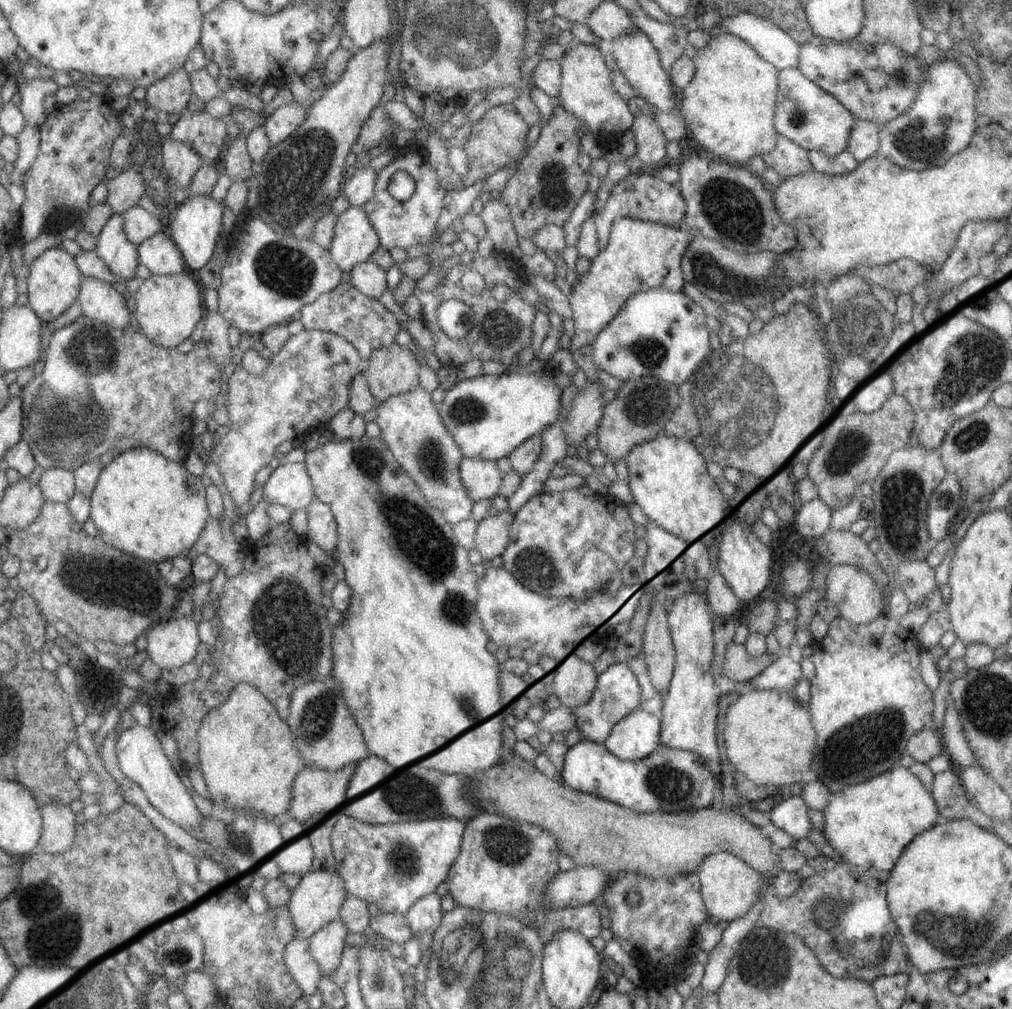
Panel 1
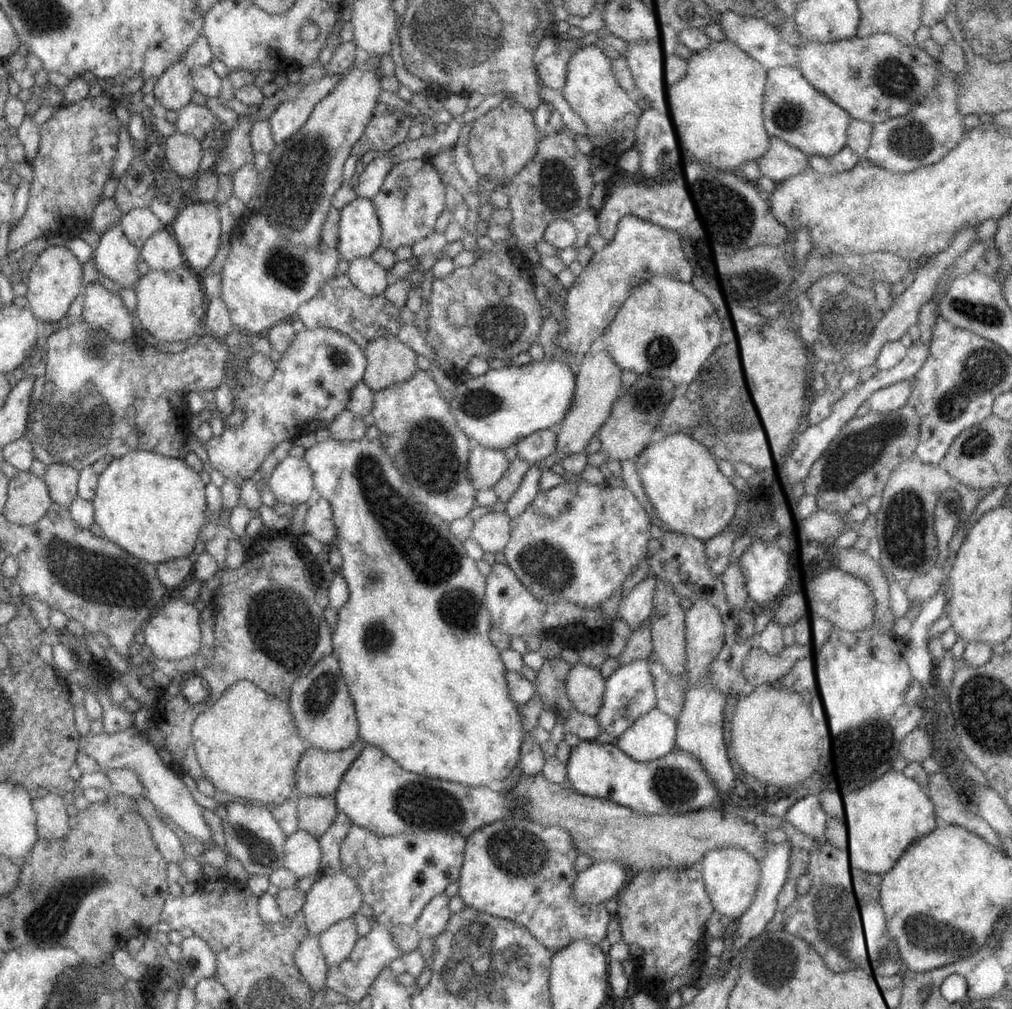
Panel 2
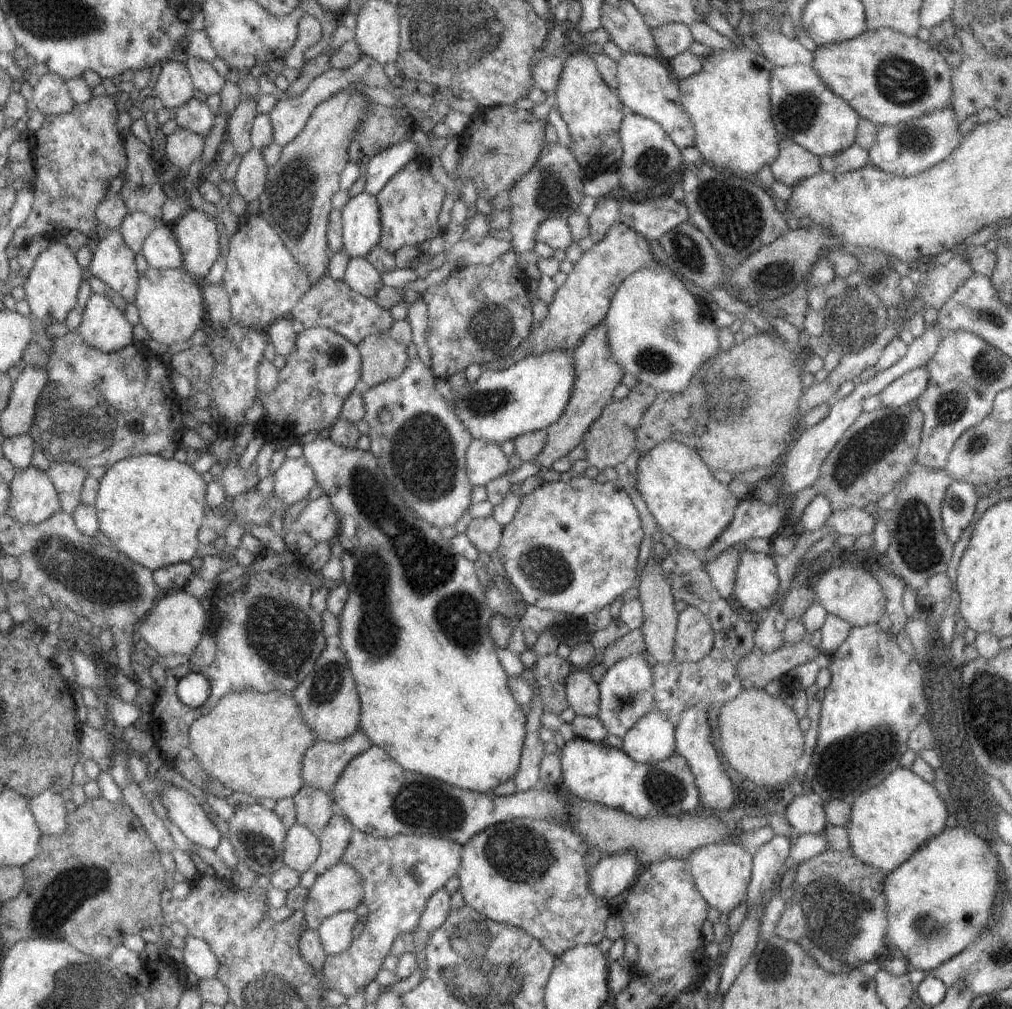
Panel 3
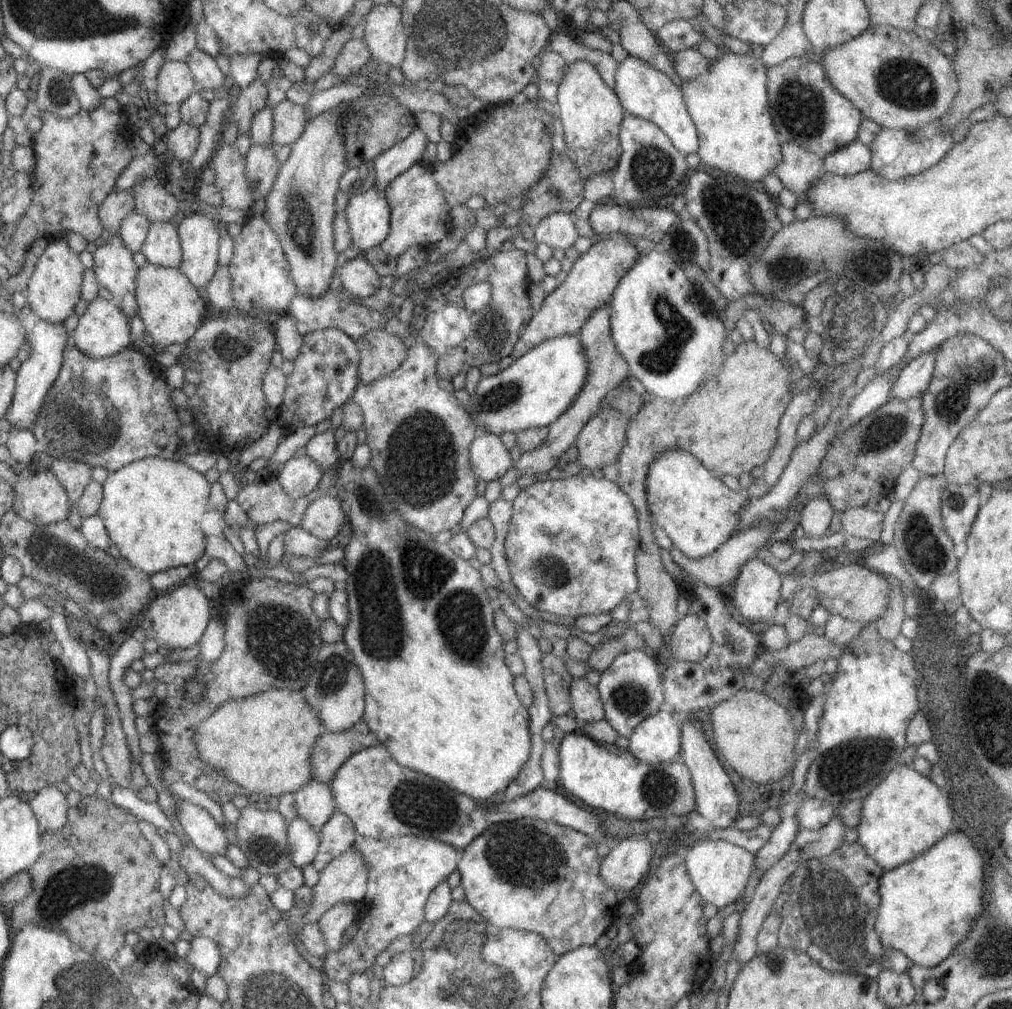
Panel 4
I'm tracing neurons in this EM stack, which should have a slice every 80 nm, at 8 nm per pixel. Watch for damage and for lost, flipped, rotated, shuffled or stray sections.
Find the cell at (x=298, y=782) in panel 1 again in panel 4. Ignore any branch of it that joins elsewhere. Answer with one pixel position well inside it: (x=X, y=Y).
(x=331, y=750)

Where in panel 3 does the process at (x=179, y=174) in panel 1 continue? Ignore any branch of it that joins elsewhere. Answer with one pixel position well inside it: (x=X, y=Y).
(x=185, y=147)

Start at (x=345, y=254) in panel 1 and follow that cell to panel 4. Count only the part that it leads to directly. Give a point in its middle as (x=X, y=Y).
(x=367, y=215)

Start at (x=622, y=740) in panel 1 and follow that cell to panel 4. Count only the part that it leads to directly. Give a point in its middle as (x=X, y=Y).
(x=656, y=740)

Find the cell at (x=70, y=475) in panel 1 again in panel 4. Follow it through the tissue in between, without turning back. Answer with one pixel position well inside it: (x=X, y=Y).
(x=76, y=476)

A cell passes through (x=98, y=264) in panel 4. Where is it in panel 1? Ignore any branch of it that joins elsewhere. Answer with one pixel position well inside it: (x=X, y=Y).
(x=120, y=252)

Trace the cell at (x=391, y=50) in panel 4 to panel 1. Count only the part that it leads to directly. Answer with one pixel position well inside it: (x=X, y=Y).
(x=365, y=17)

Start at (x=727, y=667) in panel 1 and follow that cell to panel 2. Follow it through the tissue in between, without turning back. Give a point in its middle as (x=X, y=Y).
(x=759, y=668)

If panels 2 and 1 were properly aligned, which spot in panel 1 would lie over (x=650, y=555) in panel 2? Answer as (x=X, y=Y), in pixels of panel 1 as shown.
(x=646, y=562)

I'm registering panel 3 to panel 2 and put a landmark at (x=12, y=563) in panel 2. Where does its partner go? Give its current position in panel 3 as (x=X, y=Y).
(x=11, y=563)

